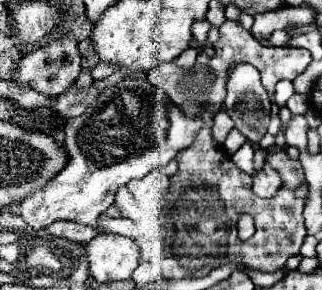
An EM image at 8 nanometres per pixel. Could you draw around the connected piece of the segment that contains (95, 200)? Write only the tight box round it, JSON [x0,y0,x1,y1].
[20,78,204,230]

